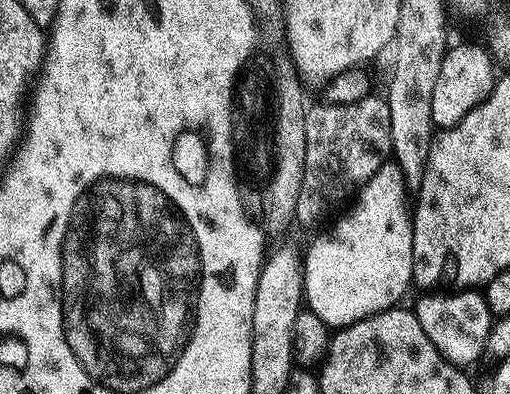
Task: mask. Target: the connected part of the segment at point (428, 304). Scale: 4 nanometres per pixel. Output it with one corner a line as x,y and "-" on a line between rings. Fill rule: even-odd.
456,288
452,294
432,294
436,292
424,292
420,299
414,305
414,313
418,324
422,324
422,332
426,332
426,336
430,336
430,344
434,344
434,348
438,348
438,352
445,360
454,363
461,368
468,368
471,362
476,362
483,356
484,350
489,349
488,337
492,331
492,323
494,315
488,307
488,302
484,298
483,293
476,288

